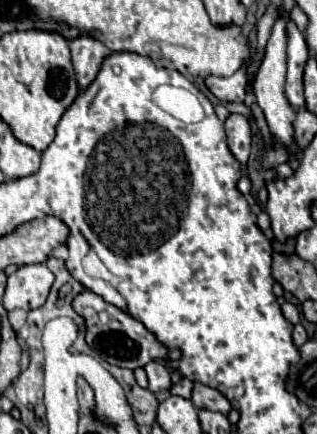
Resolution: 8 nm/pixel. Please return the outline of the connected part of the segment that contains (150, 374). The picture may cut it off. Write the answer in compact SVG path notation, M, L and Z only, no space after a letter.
M153 360L145 366L145 372L147 372L147 378L149 378L149 390L151 392L157 392L157 390L169 390L171 386L171 378L169 378L169 372L167 372L167 366L159 360Z

